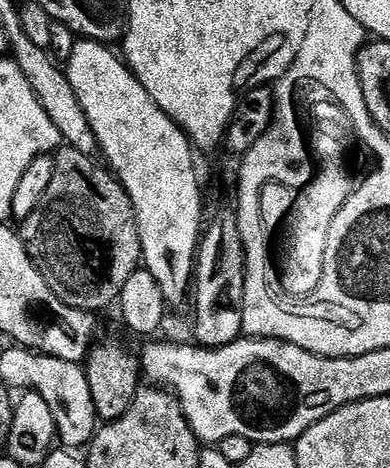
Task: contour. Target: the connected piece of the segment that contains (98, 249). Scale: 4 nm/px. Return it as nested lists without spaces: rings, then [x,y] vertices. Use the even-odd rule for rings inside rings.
[[[64,145],[62,149],[54,155],[55,167],[53,168],[53,180],[49,183],[49,188],[45,192],[45,196],[41,196],[41,204],[30,216],[21,224],[21,237],[25,248],[29,252],[29,256],[33,260],[33,264],[41,272],[41,276],[51,286],[51,291],[60,298],[66,306],[72,306],[78,310],[86,310],[88,312],[100,312],[106,306],[114,307],[118,303],[121,296],[121,288],[125,288],[129,276],[133,276],[133,272],[140,269],[141,259],[143,256],[141,236],[138,235],[138,221],[135,218],[134,206],[130,202],[130,196],[126,192],[126,188],[122,186],[119,179],[111,172],[106,165],[98,166],[92,155],[75,150],[69,145]]]

